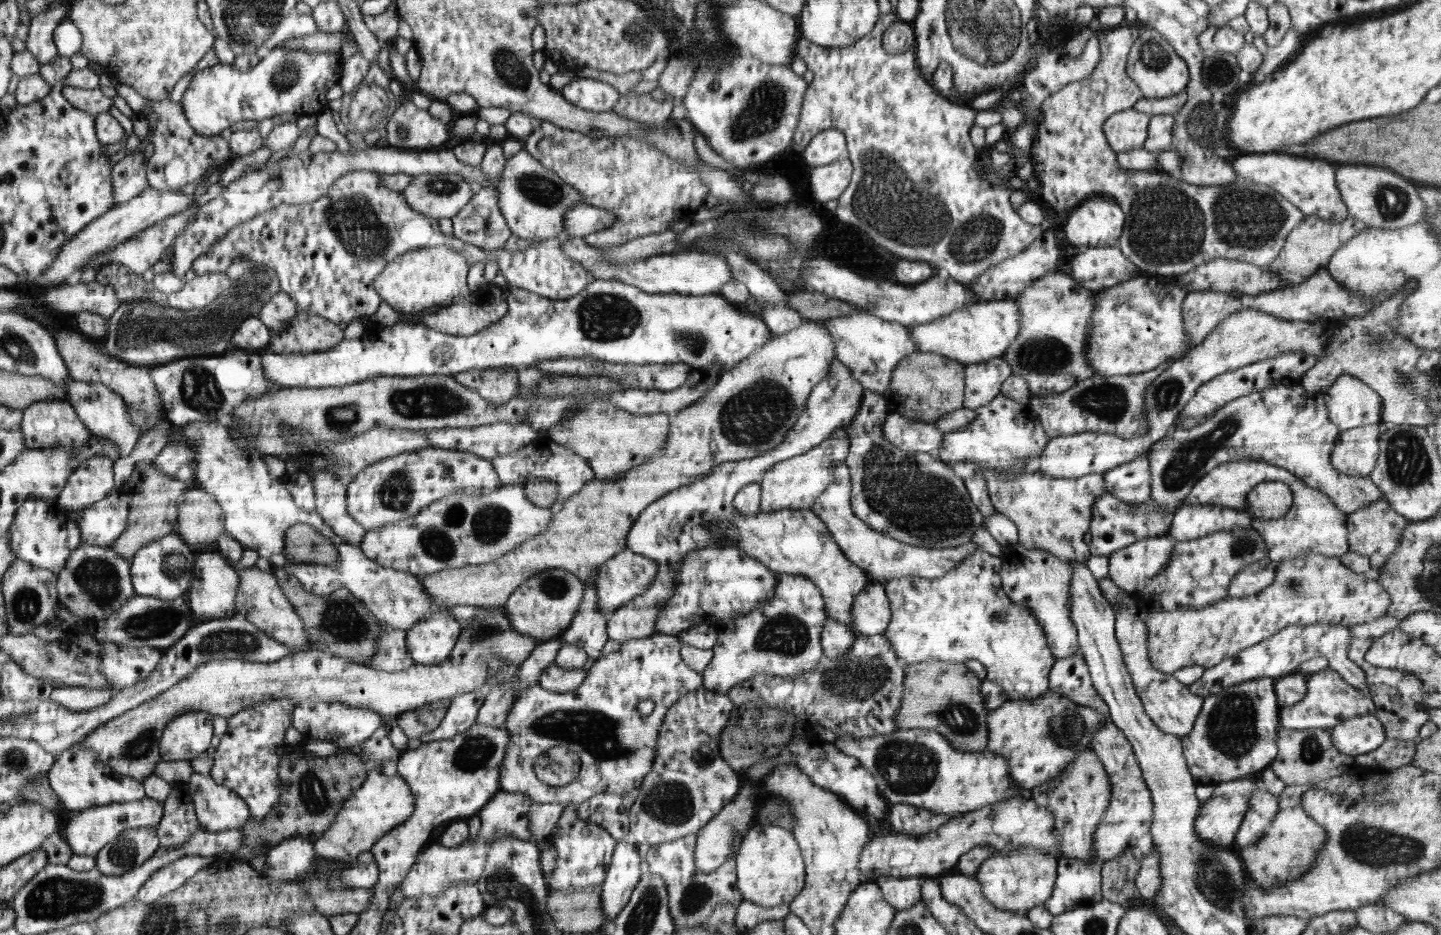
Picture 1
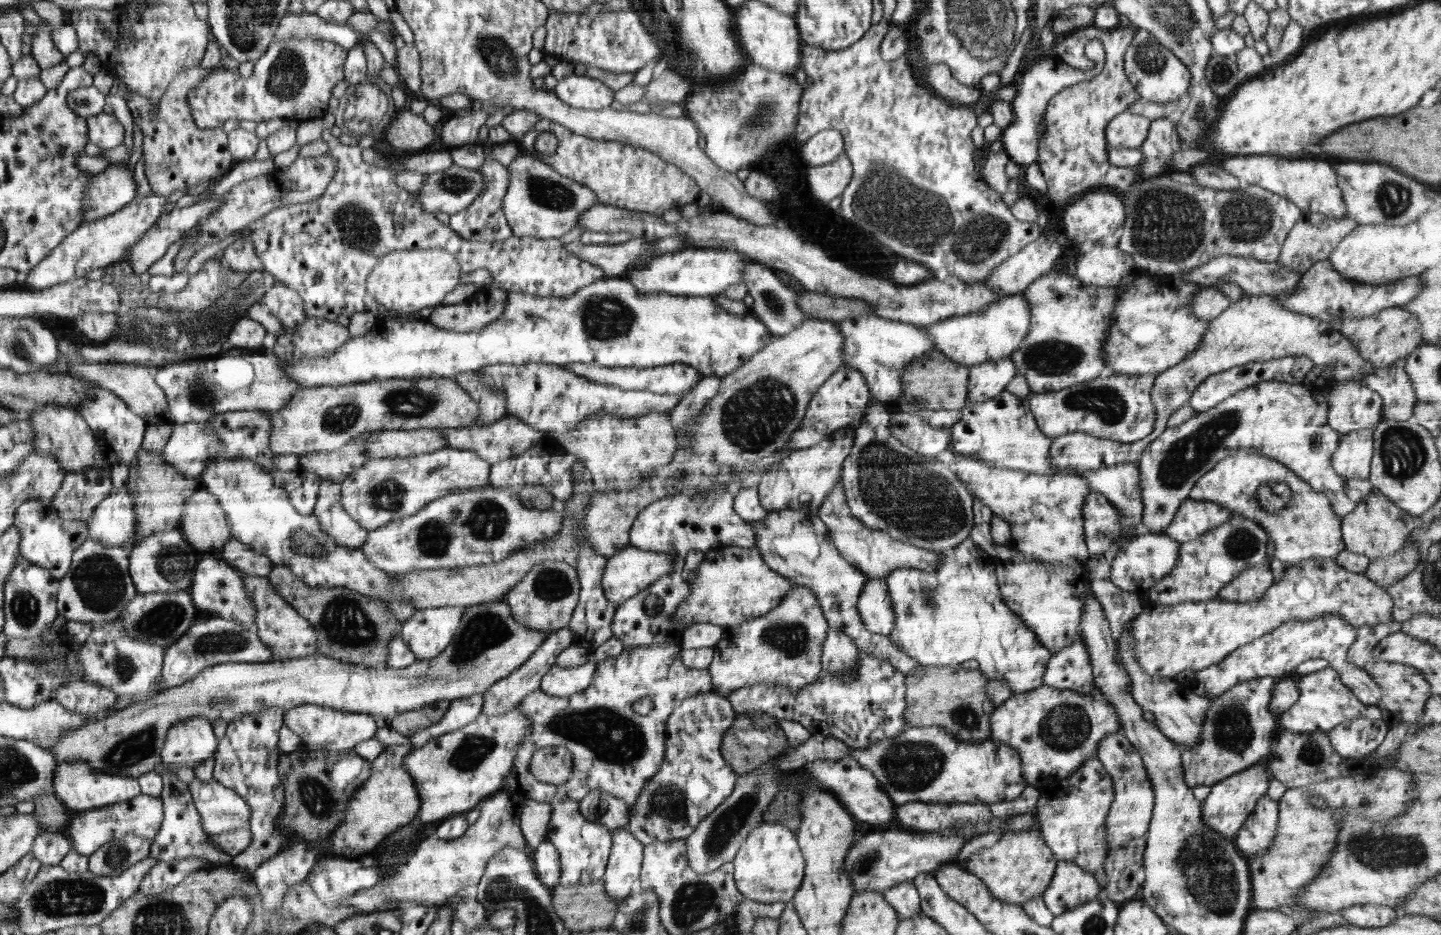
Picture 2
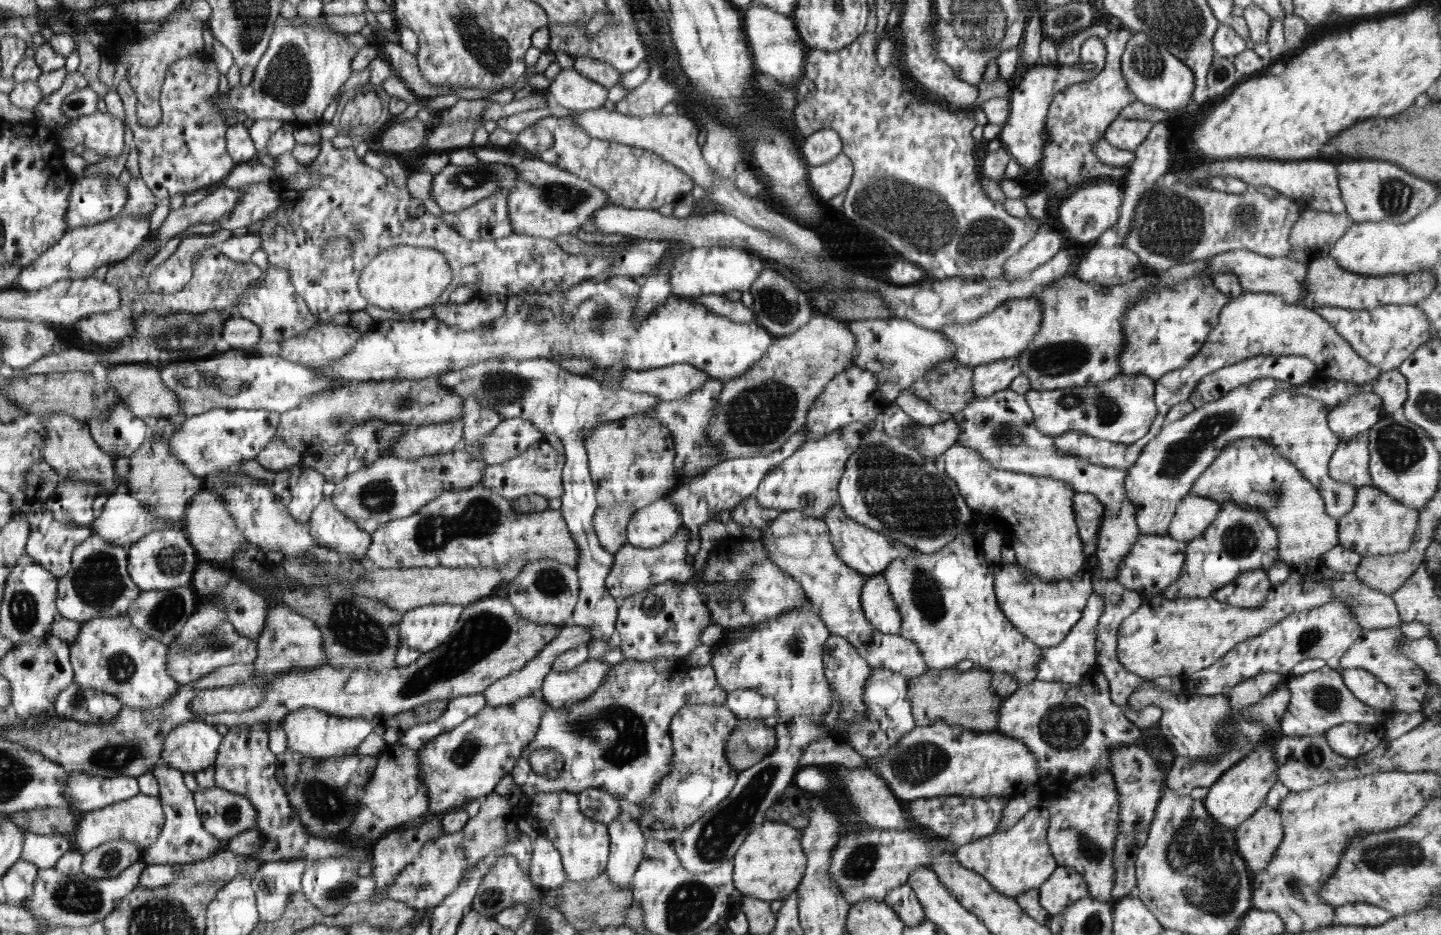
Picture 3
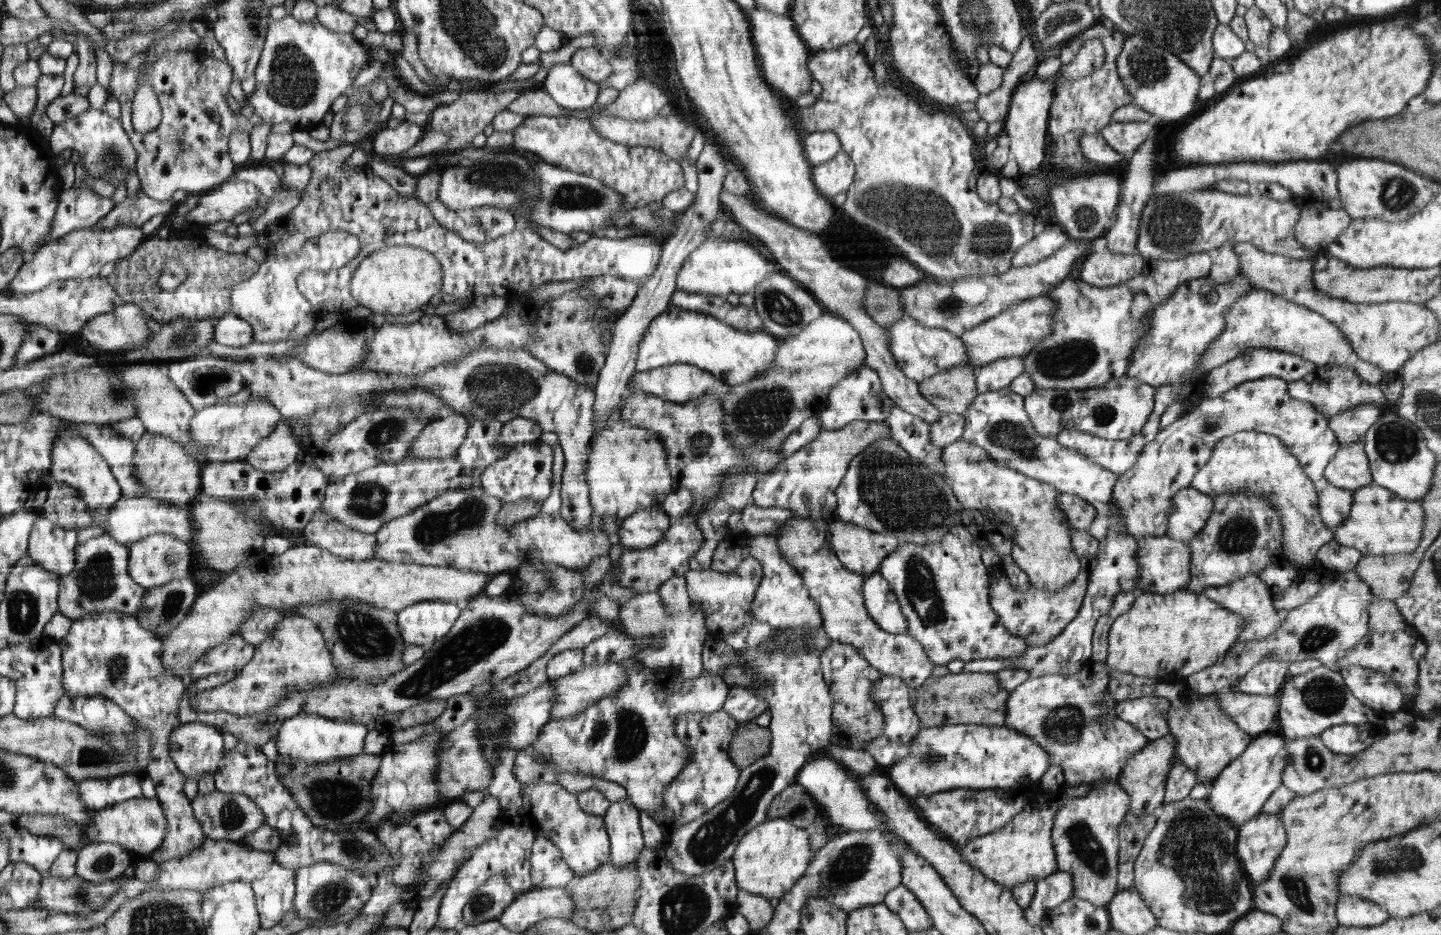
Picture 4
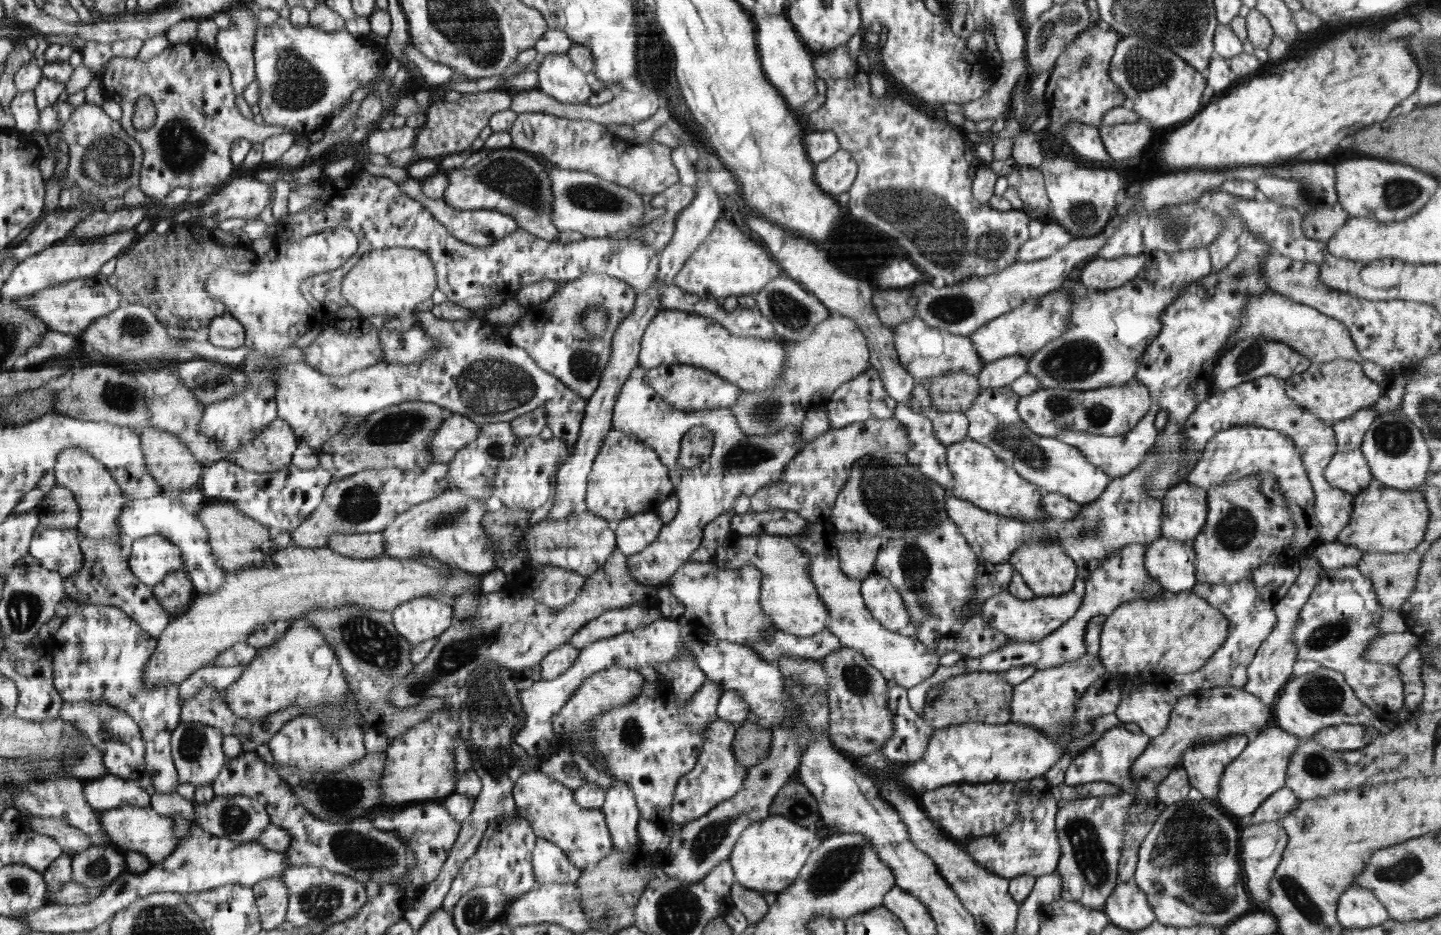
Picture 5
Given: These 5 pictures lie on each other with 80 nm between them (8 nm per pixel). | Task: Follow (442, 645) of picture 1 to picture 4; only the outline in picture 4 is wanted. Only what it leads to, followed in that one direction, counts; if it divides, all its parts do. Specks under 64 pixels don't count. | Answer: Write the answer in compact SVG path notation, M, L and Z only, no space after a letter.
M446 601L417 602L397 612L397 627L407 645L429 648L449 634L463 608Z

